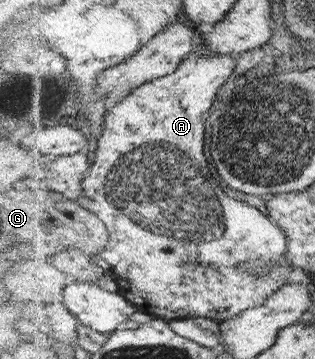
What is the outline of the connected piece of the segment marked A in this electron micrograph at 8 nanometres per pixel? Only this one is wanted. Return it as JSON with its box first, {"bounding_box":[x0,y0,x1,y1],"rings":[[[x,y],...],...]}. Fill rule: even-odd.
{"bounding_box":[75,42,292,324],"rings":[[[199,42],[187,60],[174,73],[139,86],[134,90],[132,95],[122,100],[116,107],[113,107],[110,113],[108,113],[106,131],[104,131],[102,139],[98,139],[100,143],[98,144],[98,150],[93,155],[92,167],[86,179],[84,179],[84,183],[82,183],[84,191],[82,191],[80,199],[75,201],[77,205],[82,205],[82,207],[86,207],[86,209],[96,213],[106,223],[106,227],[110,231],[110,243],[108,243],[108,247],[97,255],[112,265],[112,273],[116,277],[120,288],[118,292],[132,302],[132,304],[135,304],[140,312],[168,321],[208,317],[217,320],[221,324],[230,322],[232,319],[238,318],[244,311],[264,306],[272,295],[276,294],[285,284],[289,283],[288,277],[292,273],[291,265],[285,260],[287,236],[280,229],[277,221],[273,221],[269,216],[270,212],[267,202],[258,195],[246,194],[227,186],[225,181],[221,179],[217,171],[217,165],[211,156],[212,124],[208,122],[207,114],[217,107],[214,99],[218,97],[220,87],[234,75],[234,69],[238,65],[236,57],[239,57],[239,55],[220,55],[214,52],[207,52],[203,48],[202,43]],[[265,259],[279,259],[279,264],[275,265],[273,273],[270,276],[256,276],[252,272],[249,272],[248,268],[241,267],[241,265],[248,265],[249,262],[258,261],[258,264],[262,264]]]}

